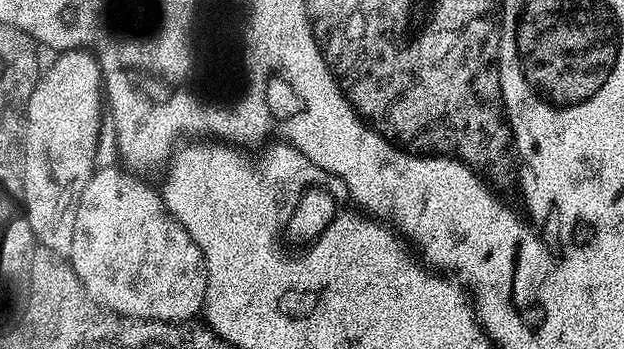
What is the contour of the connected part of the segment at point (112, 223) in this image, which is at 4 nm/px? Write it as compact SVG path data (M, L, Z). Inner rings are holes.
M116 164L103 165L94 172L77 204L68 262L91 301L119 317L191 321L206 303L203 252L167 211L161 193L136 176Z

